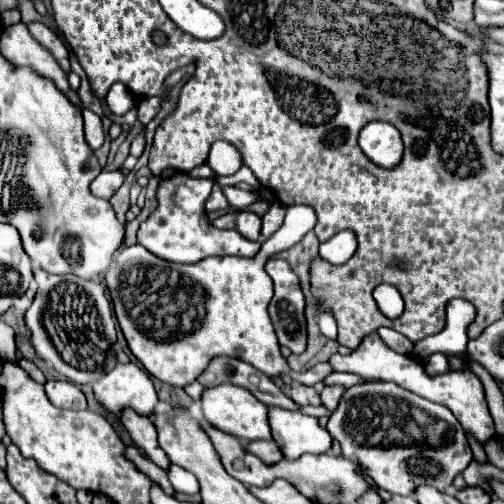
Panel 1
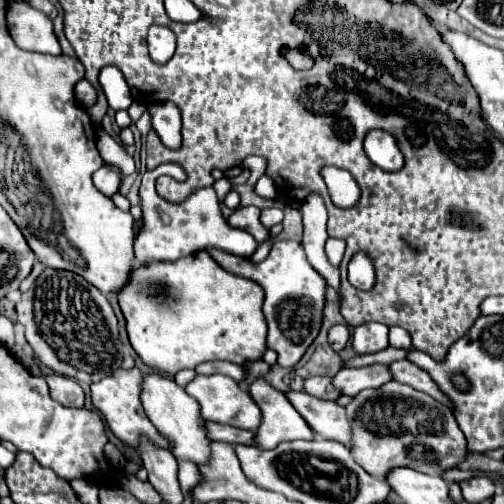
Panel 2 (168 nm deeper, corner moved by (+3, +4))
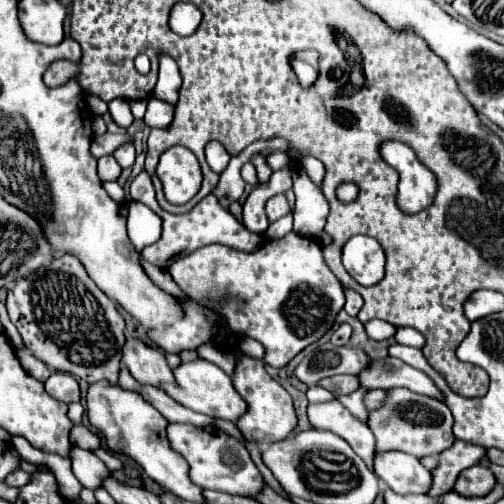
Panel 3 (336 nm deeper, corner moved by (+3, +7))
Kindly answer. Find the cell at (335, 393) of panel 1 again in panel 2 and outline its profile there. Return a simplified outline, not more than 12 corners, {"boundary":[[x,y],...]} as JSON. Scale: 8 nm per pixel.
{"boundary":[[386,364],[342,368],[334,388],[354,396],[390,380]]}

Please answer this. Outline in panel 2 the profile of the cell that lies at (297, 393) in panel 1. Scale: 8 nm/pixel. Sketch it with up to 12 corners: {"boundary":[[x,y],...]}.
{"boundary":[[332,378],[304,380],[304,392],[322,400],[336,400]]}

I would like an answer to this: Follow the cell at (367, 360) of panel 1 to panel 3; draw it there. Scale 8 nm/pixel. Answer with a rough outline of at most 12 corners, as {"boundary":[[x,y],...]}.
{"boundary":[[382,319],[368,321],[366,333],[374,341],[390,339],[394,325]]}

